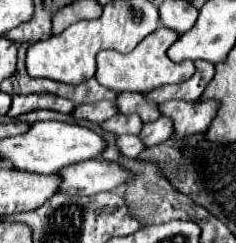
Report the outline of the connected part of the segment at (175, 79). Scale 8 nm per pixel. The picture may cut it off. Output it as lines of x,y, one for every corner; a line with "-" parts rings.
157,28
151,36
147,36
145,40
139,42
139,46
129,52
129,54
121,54
121,52
111,52
111,50
103,50
97,54
97,82
101,82
103,86
107,86
109,90
119,92
149,92
153,88
165,86
165,84
179,84
183,80
189,80
195,72
193,62
171,62
167,58
167,48
179,38
179,34
175,30
169,28

